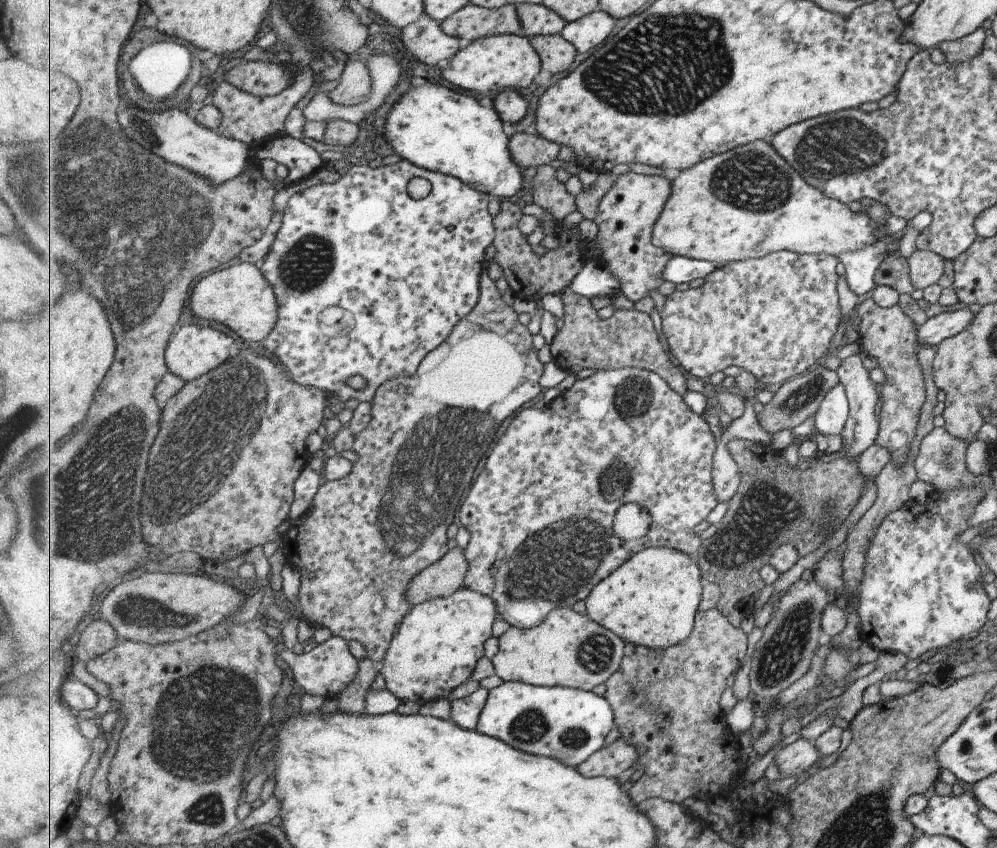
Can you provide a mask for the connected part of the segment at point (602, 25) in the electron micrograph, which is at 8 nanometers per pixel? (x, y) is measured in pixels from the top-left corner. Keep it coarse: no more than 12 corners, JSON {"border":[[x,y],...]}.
{"border":[[600,9],[567,23],[562,35],[581,53],[597,49],[615,30]]}

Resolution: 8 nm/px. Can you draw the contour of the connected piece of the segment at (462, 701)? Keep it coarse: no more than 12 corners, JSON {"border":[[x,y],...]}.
{"border":[[479,687],[451,703],[451,720],[478,727],[490,690]]}

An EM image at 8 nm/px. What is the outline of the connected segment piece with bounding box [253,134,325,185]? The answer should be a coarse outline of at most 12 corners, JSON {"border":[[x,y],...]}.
{"border":[[286,134],[253,151],[288,168],[285,185],[325,166],[313,146]]}

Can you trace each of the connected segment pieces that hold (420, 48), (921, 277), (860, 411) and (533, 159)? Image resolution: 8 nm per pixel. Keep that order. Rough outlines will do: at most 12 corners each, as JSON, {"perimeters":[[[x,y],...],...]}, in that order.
{"perimeters":[[[426,12],[399,37],[424,66],[465,44]],[[916,250],[906,258],[915,290],[936,283],[943,261],[931,251]],[[855,355],[835,370],[848,415],[839,450],[849,460],[877,436],[877,384]],[[512,132],[511,156],[523,170],[551,164],[561,144]]]}

